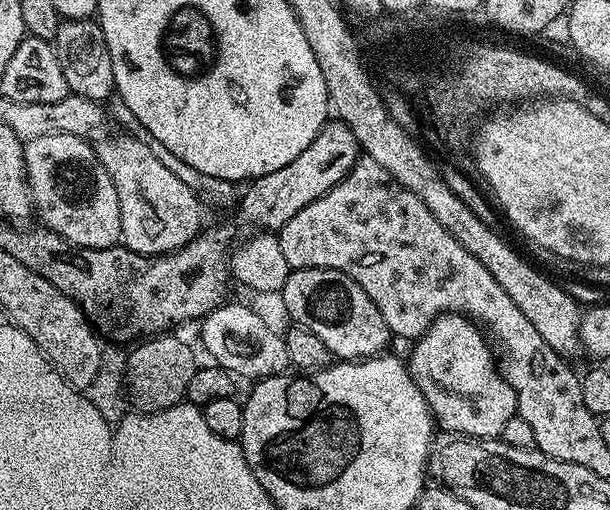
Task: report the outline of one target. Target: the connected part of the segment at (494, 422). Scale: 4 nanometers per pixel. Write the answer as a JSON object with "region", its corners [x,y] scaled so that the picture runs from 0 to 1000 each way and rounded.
{"region":[[[721,618],[675,680],[677,698],[669,698],[667,718],[700,786],[715,835],[749,857],[813,861],[821,855],[825,833],[831,833],[831,825],[848,812],[848,773],[818,725],[810,682],[797,651],[759,618]]]}

